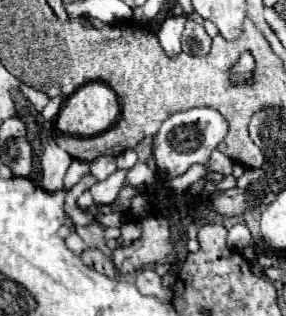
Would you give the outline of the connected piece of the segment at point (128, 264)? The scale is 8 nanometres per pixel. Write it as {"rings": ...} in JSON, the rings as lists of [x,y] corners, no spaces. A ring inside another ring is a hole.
{"rings":[[[152,214],[142,220],[142,236],[130,246],[114,250],[114,264],[120,274],[142,268],[142,264],[156,264],[170,254],[170,224],[162,214]]]}

